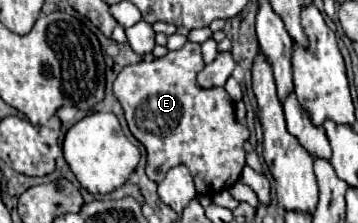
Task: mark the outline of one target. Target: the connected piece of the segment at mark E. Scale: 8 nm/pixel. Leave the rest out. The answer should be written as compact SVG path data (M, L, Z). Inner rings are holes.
M189 41L183 49L169 51L151 63L127 65L117 75L113 93L125 111L133 137L147 149L147 177L161 183L169 169L185 165L193 175L197 193L213 197L237 183L245 165L243 143L249 139L249 127L237 121L233 99L225 89L197 87L195 77L203 67L201 45Z

